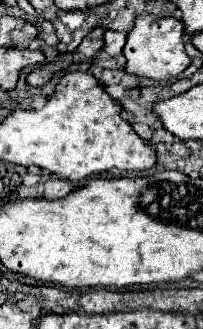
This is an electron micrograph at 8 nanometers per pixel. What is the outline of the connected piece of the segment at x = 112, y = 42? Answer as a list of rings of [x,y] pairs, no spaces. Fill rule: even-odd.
[[[107,30],[105,32],[105,44],[103,44],[103,50],[109,54],[109,56],[117,56],[121,54],[123,46],[125,46],[125,32],[113,32],[113,30]]]

